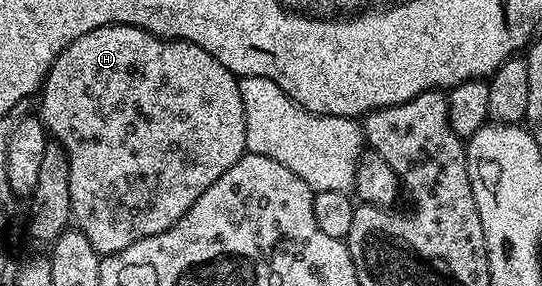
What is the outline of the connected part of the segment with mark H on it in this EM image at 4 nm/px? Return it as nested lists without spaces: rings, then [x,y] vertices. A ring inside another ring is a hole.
[[[104,25],[95,31],[87,31],[75,43],[68,45],[49,68],[49,75],[43,82],[41,110],[39,116],[45,125],[48,136],[60,145],[69,160],[69,186],[71,203],[69,211],[72,224],[85,236],[87,243],[95,247],[98,255],[118,253],[139,239],[159,235],[167,231],[188,209],[195,199],[223,175],[246,152],[245,147],[245,108],[239,95],[238,78],[223,63],[219,63],[203,47],[189,41],[171,41],[154,36],[146,29],[136,29],[130,25]]]

